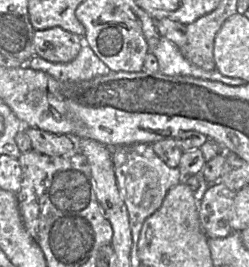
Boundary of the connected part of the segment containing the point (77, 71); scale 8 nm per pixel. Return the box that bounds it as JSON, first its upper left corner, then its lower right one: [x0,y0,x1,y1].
[27,43,111,82]

